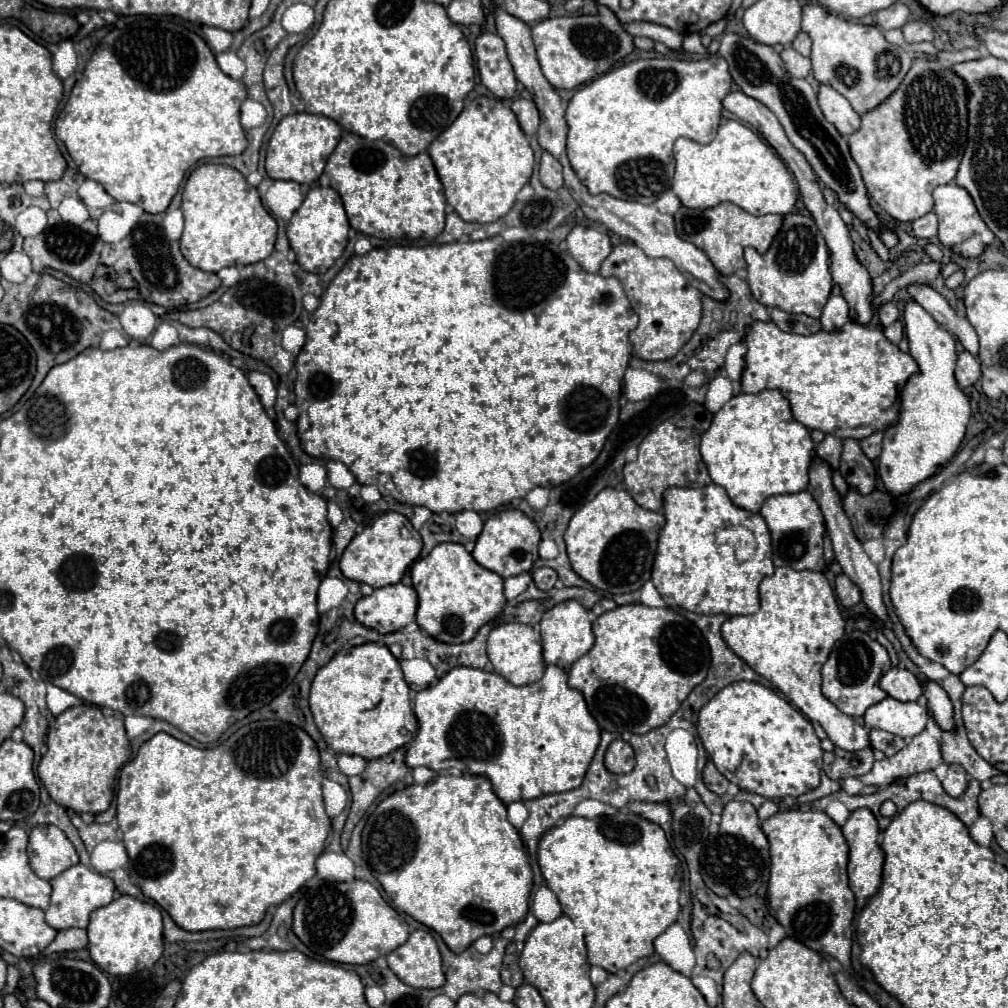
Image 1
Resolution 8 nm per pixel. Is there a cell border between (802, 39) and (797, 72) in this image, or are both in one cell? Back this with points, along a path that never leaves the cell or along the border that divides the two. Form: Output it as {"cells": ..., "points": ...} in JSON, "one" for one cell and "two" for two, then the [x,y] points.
{"cells":"two","points":[[791,45],[791,47],[794,48],[796,52],[799,52],[802,56],[810,57]]}

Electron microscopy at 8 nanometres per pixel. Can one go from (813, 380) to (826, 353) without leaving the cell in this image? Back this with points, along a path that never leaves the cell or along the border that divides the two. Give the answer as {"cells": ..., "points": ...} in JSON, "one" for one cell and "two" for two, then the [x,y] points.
{"cells":"one","points":[[823,367]]}

